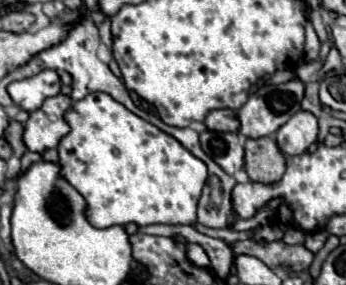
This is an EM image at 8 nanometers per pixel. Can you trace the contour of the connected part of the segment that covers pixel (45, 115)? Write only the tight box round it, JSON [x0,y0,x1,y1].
[23,94,73,154]

